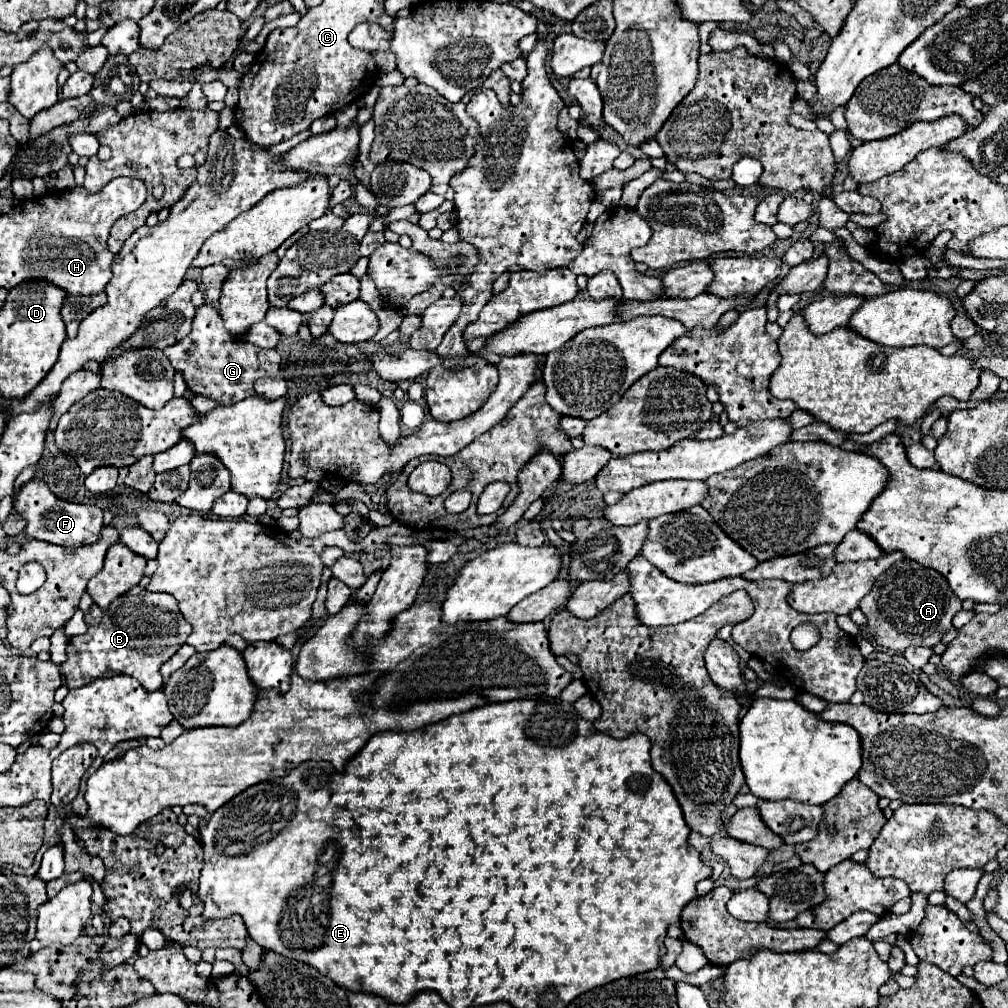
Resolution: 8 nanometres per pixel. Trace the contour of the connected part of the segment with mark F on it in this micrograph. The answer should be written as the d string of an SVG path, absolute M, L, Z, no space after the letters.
M28 481L16 495L14 495L14 509L26 519L24 535L28 539L40 539L46 543L62 545L62 547L82 547L94 545L100 541L100 531L104 527L102 509L96 505L76 505L68 501L60 501L44 481Z

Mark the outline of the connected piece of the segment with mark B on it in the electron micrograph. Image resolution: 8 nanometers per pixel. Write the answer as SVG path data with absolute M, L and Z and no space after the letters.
M136 585L132 587L124 597L118 597L108 611L100 609L98 605L92 605L90 613L86 613L88 633L72 637L68 641L68 659L60 665L60 671L64 673L68 689L78 689L88 683L92 683L98 677L110 677L110 675L130 675L140 681L140 685L148 691L158 691L164 685L164 679L160 675L162 663L166 663L184 643L186 637L192 633L192 625L188 625L182 619L182 613L178 611L176 599L166 593L148 593L144 587Z

